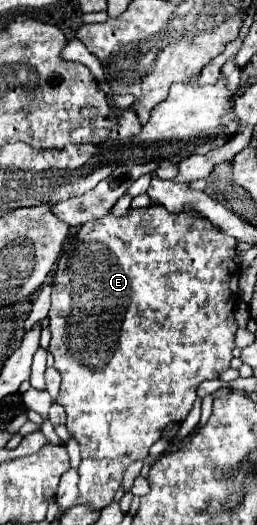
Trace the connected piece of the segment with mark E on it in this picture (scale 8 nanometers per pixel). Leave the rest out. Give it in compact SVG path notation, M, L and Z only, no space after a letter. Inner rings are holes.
M151 204L149 208L129 208L125 216L115 216L115 214L105 214L99 220L91 220L79 228L75 234L75 244L69 244L61 258L57 260L57 270L53 276L53 294L51 294L51 310L49 310L49 330L51 330L51 354L55 358L55 368L59 370L63 382L61 390L57 396L57 402L65 408L67 412L67 428L69 432L77 438L81 446L81 466L79 466L79 498L77 504L87 504L91 508L105 508L107 504L113 502L119 486L121 486L121 476L125 468L133 460L147 458L151 444L155 444L161 438L161 430L167 424L183 422L185 416L189 414L193 402L195 402L195 392L197 386L203 380L217 378L223 370L229 368L231 362L231 350L235 348L235 318L233 318L233 308L239 298L237 294L237 276L239 276L239 266L233 262L235 256L235 244L231 236L225 236L223 232L217 232L209 220L201 216L191 216L187 212L171 214L161 204Z

